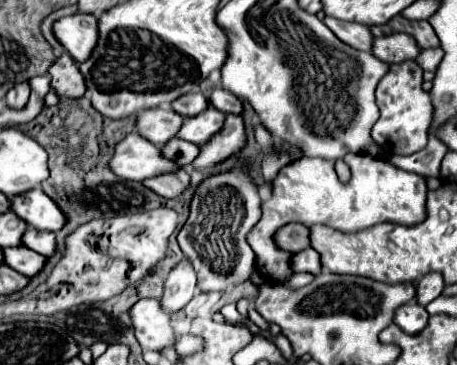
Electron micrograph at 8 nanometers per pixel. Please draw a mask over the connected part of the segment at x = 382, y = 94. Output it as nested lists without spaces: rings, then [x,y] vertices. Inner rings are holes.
[[[404,61],[390,65],[390,71],[378,83],[376,103],[380,107],[380,119],[376,121],[372,135],[386,153],[410,155],[422,151],[428,143],[428,127],[434,119],[434,105],[430,95],[422,89],[422,73],[424,71],[416,61]]]

